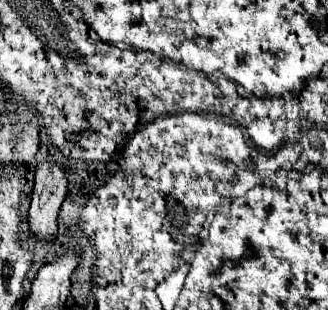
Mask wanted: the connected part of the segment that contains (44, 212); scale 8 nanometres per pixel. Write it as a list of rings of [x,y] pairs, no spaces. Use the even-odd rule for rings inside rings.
[[[44,162],[36,170],[32,202],[28,210],[30,232],[44,240],[54,242],[58,234],[58,210],[66,198],[66,176],[64,168],[54,162]]]

